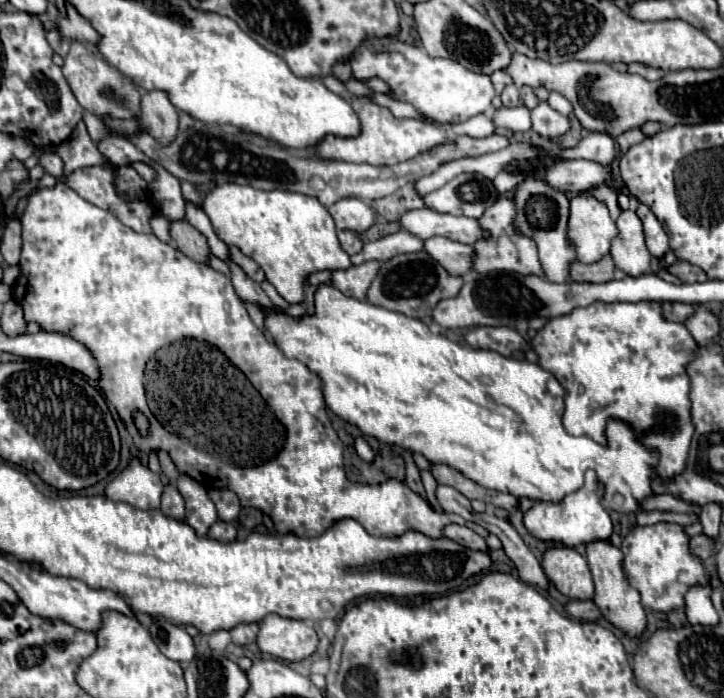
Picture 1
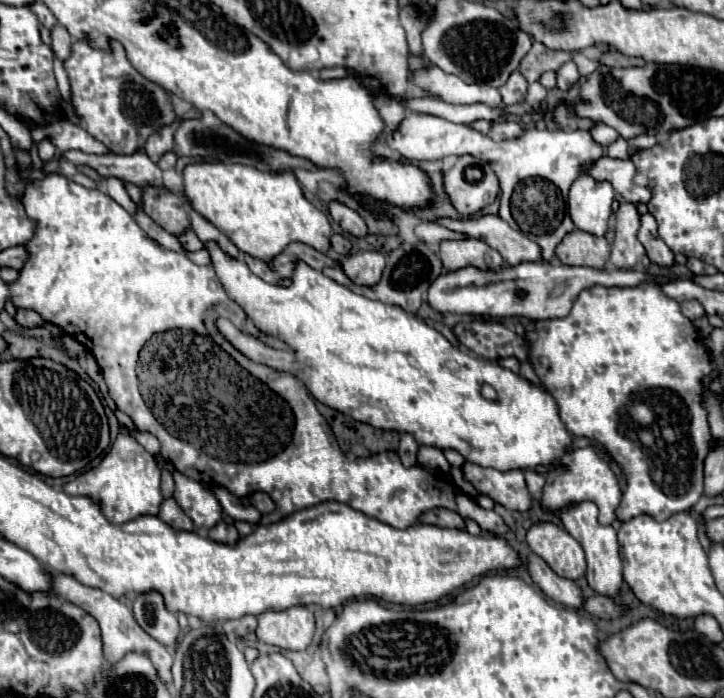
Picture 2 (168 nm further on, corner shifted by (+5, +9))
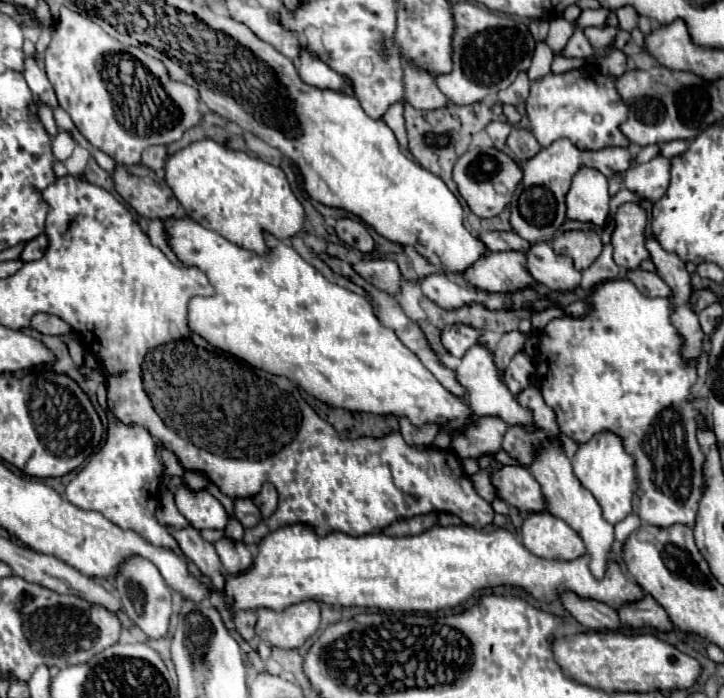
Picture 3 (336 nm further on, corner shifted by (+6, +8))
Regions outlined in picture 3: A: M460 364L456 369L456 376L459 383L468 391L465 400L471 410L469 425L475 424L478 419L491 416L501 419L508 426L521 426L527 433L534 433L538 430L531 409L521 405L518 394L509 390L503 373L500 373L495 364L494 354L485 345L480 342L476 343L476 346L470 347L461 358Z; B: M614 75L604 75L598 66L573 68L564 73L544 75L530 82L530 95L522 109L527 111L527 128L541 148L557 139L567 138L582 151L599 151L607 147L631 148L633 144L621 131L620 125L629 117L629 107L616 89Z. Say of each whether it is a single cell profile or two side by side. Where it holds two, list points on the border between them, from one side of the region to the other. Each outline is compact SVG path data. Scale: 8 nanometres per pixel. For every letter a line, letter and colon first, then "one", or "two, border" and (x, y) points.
A: one
B: one

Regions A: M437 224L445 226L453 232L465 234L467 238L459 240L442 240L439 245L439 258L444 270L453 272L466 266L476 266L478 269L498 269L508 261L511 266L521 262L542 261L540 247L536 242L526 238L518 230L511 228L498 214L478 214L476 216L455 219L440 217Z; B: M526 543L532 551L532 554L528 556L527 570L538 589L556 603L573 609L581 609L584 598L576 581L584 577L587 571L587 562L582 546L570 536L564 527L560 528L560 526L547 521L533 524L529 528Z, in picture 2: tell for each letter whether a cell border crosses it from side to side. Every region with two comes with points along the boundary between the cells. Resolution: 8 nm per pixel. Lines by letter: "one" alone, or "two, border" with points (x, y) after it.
A: two, border (467, 237), (485, 241), (505, 260)
B: two, border (532, 553), (534, 552), (555, 573), (575, 581)

